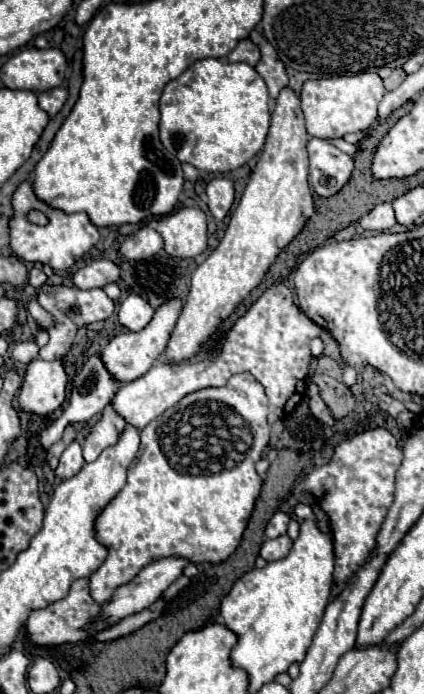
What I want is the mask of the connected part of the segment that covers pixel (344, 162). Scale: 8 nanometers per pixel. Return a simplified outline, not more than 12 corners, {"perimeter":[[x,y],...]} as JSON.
{"perimeter":[[311,139],[309,185],[331,197],[349,181],[353,159]]}

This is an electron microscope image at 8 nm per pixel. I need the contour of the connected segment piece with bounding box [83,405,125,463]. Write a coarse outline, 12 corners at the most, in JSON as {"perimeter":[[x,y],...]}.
{"perimeter":[[111,405],[83,443],[85,461],[95,461],[105,447],[117,441],[125,427]]}

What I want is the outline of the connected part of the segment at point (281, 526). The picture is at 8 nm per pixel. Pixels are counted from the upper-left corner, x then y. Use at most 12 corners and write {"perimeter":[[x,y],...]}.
{"perimeter":[[277,511],[267,523],[265,537],[287,533],[289,515]]}

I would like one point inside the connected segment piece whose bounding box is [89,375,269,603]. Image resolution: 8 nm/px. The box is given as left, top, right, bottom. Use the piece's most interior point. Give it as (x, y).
(200, 516)

